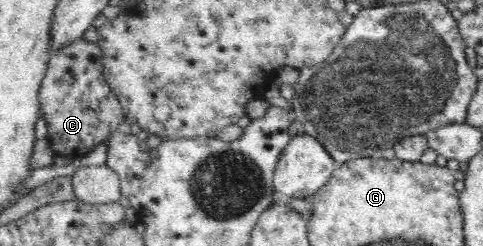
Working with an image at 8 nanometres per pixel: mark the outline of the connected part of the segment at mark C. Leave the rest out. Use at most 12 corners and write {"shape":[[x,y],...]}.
{"shape":[[84,38],[39,86],[55,156],[86,156],[126,121]]}

